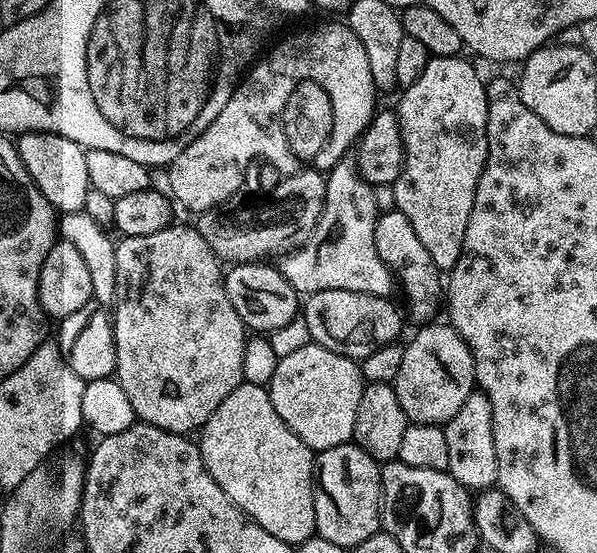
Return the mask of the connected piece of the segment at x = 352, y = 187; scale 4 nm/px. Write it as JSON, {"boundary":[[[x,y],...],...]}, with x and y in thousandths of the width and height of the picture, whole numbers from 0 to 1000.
{"boundary":[[[581,284],[570,288],[546,311],[544,363],[524,421],[503,447],[472,463],[477,508],[484,508],[503,535],[544,523],[578,523],[645,541],[657,532],[655,524],[663,524],[665,506],[645,472],[638,472],[625,436],[628,398],[638,387],[628,367],[628,347],[623,333],[601,318],[600,300],[585,289]]]}

